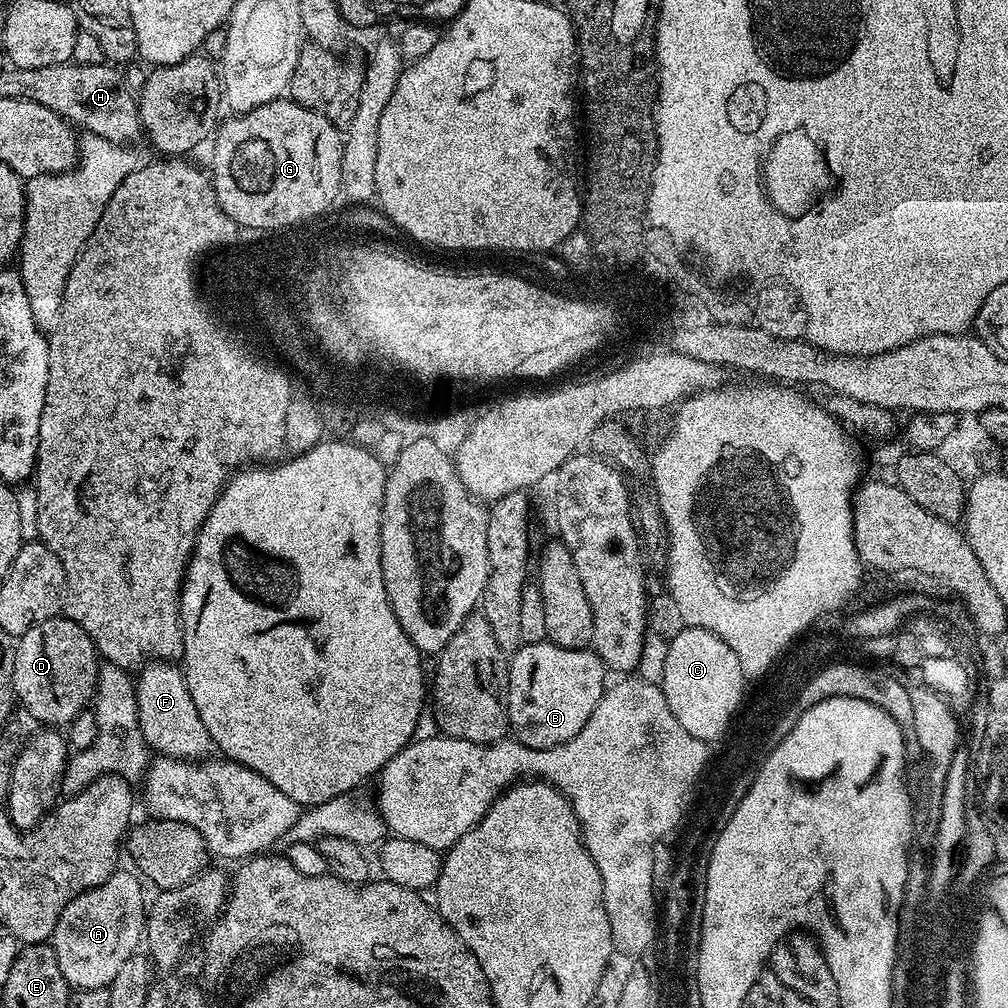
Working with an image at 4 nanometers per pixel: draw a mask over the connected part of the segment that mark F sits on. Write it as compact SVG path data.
M149 661L141 667L138 675L135 685L139 728L149 749L176 759L205 759L214 745L190 696L183 671L167 661Z

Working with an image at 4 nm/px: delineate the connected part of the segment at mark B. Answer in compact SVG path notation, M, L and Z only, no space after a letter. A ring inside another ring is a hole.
M545 642L543 644L523 644L517 652L511 653L510 663L508 665L508 723L511 731L514 733L515 739L520 740L531 748L553 748L562 742L570 742L570 738L577 736L582 730L582 726L586 726L590 714L594 714L594 706L598 706L598 702L604 696L606 691L604 675L606 675L606 669L595 651L582 648L563 648L551 642Z

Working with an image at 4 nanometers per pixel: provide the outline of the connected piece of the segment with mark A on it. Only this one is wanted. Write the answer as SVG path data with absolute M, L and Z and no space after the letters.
M123 870L113 872L106 882L72 899L59 915L50 943L71 989L109 987L124 962L139 951L138 944L144 938L146 898L141 881L133 876Z

